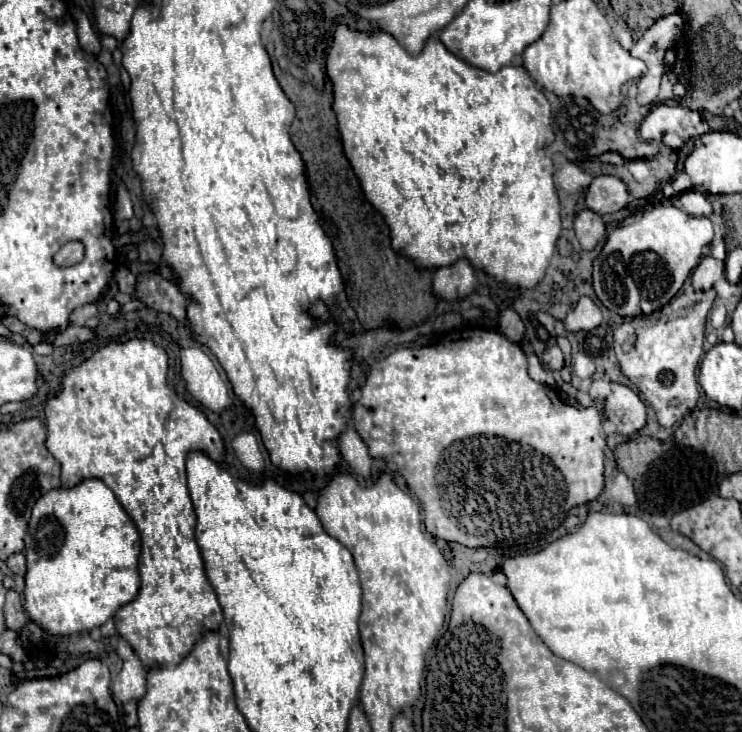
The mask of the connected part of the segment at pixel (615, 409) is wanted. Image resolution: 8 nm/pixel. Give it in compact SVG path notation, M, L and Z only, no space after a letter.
M612 383L612 395L604 401L606 417L616 425L618 435L632 435L646 425L646 405L626 385Z

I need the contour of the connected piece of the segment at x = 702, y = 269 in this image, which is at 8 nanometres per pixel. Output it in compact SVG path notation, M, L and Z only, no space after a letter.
M702 257L692 273L692 287L696 291L708 291L720 277L724 277L724 263L714 257Z

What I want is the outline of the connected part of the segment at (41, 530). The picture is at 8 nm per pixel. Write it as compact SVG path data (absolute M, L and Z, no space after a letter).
M84 479L70 489L52 489L44 493L34 509L24 537L26 543L26 611L32 621L48 629L52 635L88 633L94 627L104 625L122 605L132 601L140 589L138 557L140 557L140 533L124 507L118 503L110 487L100 479Z

